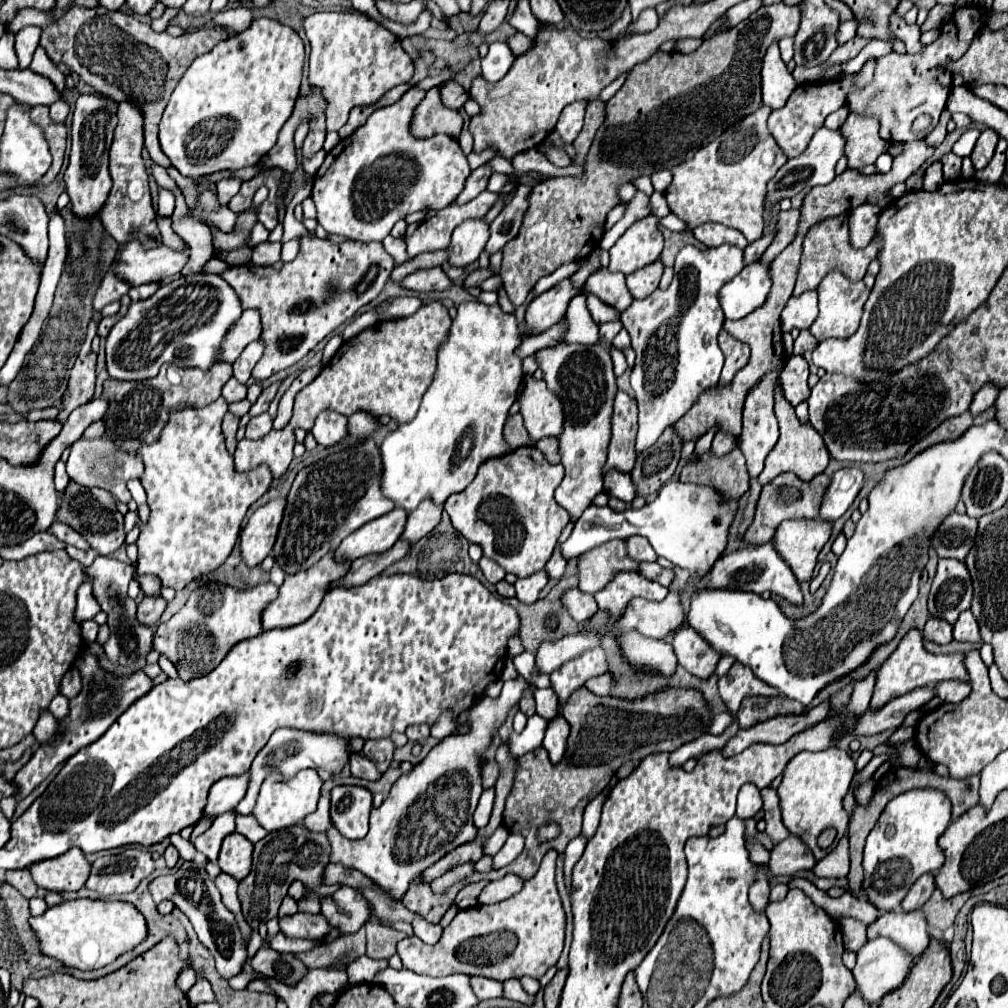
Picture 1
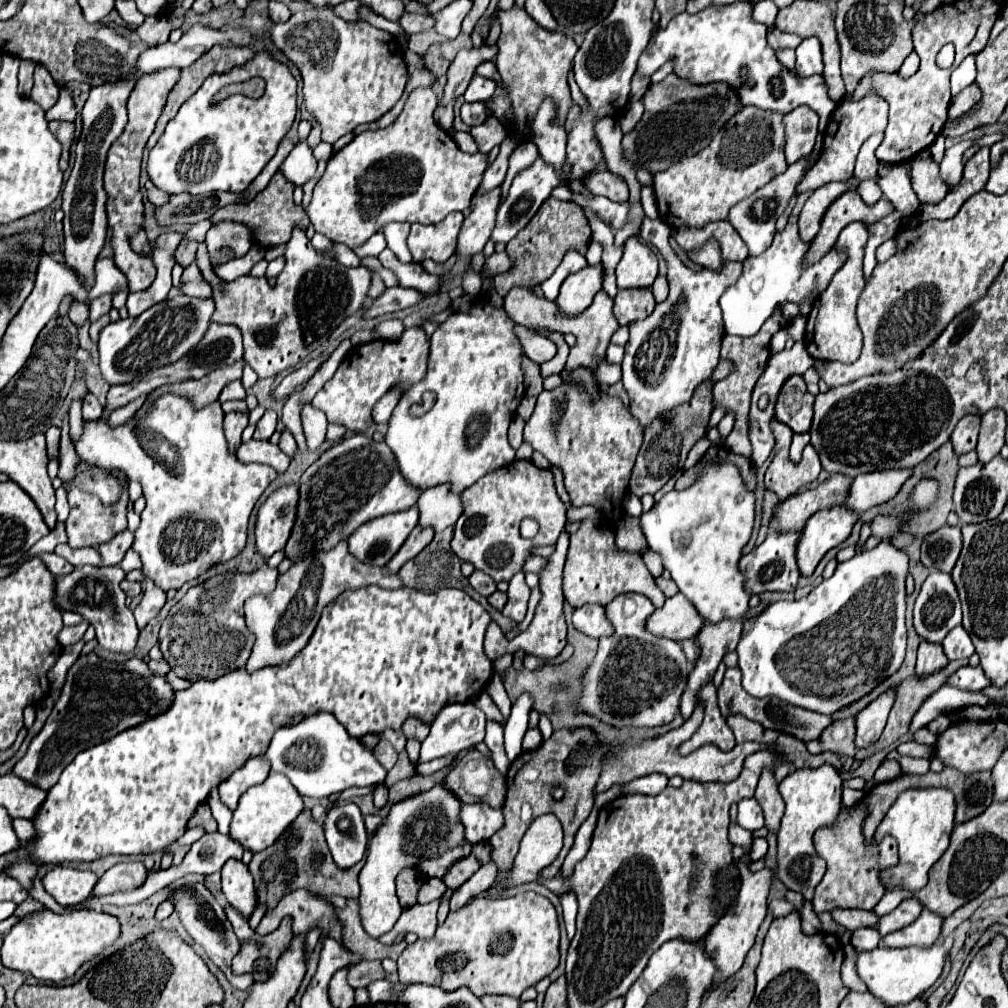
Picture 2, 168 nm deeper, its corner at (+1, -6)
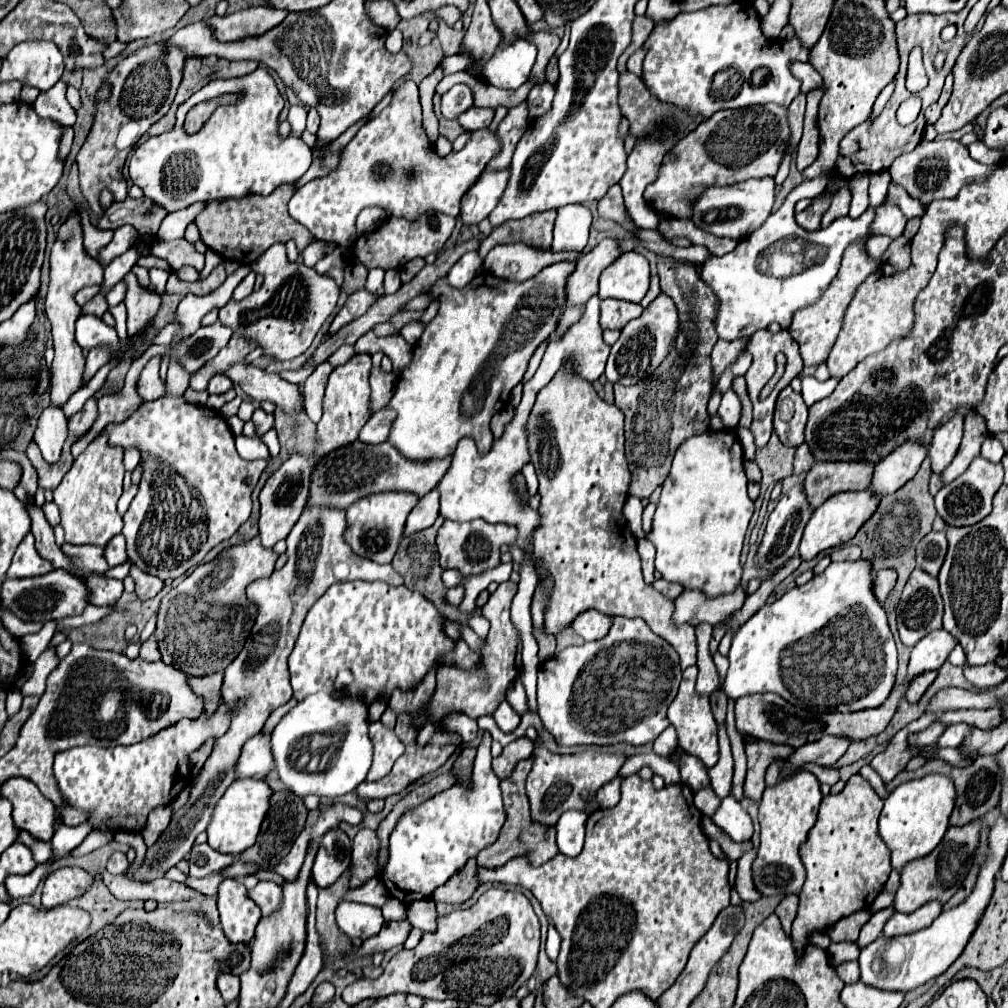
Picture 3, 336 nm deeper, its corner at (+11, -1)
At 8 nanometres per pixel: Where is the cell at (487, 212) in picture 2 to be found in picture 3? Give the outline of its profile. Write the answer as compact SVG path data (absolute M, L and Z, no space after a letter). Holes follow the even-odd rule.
M509 168L485 170L461 200L461 218L465 226L479 224L499 204L509 180Z

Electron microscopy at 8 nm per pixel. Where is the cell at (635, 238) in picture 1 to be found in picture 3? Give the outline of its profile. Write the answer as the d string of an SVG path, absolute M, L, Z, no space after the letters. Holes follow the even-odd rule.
M637 252L621 254L599 280L599 298L641 302L649 290L649 262Z

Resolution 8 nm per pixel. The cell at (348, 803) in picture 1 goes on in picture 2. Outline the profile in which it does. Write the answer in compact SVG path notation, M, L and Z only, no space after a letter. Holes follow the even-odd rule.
M355 803L331 807L325 815L323 829L333 861L339 867L347 869L363 859L367 847L367 829L363 823L363 813Z

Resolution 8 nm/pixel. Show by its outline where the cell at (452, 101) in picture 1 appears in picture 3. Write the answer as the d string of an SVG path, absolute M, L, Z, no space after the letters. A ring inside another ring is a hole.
M471 106L467 112L463 112L459 116L459 124L467 130L467 132L475 132L475 130L481 130L481 128L487 128L491 122L493 122L493 116L495 116L495 110L493 108L475 108Z

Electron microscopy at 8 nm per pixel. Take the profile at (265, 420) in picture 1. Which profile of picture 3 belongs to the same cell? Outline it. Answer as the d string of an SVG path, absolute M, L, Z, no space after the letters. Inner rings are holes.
M257 408L255 412L253 412L253 418L251 418L253 422L255 422L255 432L259 434L259 436L263 436L267 430L271 430L273 428L273 414L267 414L267 412L263 412L261 408Z

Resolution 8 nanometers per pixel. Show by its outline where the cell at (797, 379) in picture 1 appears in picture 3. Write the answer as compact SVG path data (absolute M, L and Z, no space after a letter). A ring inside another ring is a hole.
M787 386L775 406L775 432L779 434L779 440L785 446L797 448L805 442L805 424L807 424L807 406L801 398L801 394L793 392L791 386Z

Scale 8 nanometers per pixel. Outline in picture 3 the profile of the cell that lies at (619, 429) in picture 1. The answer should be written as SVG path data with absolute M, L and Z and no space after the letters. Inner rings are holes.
M567 364L565 370L559 372L559 376L555 376L553 382L539 392L527 428L531 462L539 478L541 496L541 522L533 530L533 558L539 566L539 580L541 568L553 580L553 590L549 592L545 608L543 632L557 636L573 624L575 616L591 608L607 616L643 618L655 634L665 638L677 650L681 658L681 670L693 666L697 660L695 628L691 624L673 624L671 616L675 612L675 604L653 586L645 584L641 576L641 560L637 554L637 538L631 534L629 524L623 516L623 504L629 494L631 472L627 468L627 458L623 450L623 414L619 412L619 408L601 400L593 386L575 376L573 368Z

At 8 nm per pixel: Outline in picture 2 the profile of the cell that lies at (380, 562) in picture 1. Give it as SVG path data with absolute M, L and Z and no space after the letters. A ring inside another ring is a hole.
M415 527L411 531L411 535L407 537L407 541L403 543L403 547L395 553L395 557L385 565L385 569L397 573L401 569L401 565L409 559L413 559L429 541L433 539L433 529L421 529L421 527Z

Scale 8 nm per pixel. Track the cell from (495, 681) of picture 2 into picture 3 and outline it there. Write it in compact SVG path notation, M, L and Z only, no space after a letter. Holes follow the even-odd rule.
M507 700L495 710L493 718L495 718L497 726L499 726L503 732L513 732L513 730L519 726L519 722L521 722L521 716L511 708L511 704L509 704Z

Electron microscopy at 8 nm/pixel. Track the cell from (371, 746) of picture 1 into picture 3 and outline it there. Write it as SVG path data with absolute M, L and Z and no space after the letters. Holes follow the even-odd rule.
M371 722L369 738L375 746L375 754L373 754L373 764L367 774L367 780L375 782L389 774L393 762L403 754L403 744L395 736L395 732L385 728L381 722Z

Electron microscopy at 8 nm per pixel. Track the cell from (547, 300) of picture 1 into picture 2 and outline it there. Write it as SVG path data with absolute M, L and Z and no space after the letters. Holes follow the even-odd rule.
M587 265L579 273L569 275L563 281L559 295L555 299L557 307L563 313L569 313L569 317L583 313L593 303L595 293L601 289L601 275L603 275L601 265L595 265L595 267Z

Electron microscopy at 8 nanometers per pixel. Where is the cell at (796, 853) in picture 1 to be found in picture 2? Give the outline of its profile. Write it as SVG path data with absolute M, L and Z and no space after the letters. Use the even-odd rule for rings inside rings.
M743 859L737 860L741 878L741 889L739 889L739 903L737 903L737 909L733 911L733 917L731 913L727 913L725 917L721 917L717 921L717 925L711 929L707 941L705 941L705 949L715 957L715 963L719 967L719 973L715 977L717 985L723 983L725 979L729 979L733 973L737 973L743 965L743 959L747 955L747 951L753 947L753 941L755 941L755 935L757 935L757 929L759 925L763 923L763 917L767 913L767 897L769 897L769 889L771 889L771 883L773 883L773 869L761 869L757 873L751 873L747 864Z

